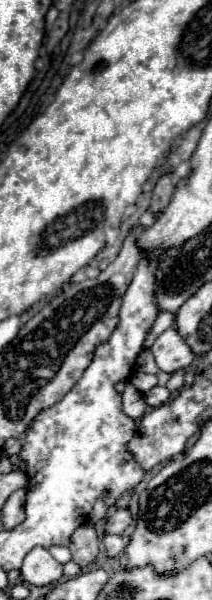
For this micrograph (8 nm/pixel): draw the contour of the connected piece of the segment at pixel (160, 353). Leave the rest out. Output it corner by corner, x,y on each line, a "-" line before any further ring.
168,328
166,332
162,332
156,338
152,352
156,358
156,366
168,374
188,368
194,360
192,348
184,344
184,338
180,336
180,332
176,332
176,328

